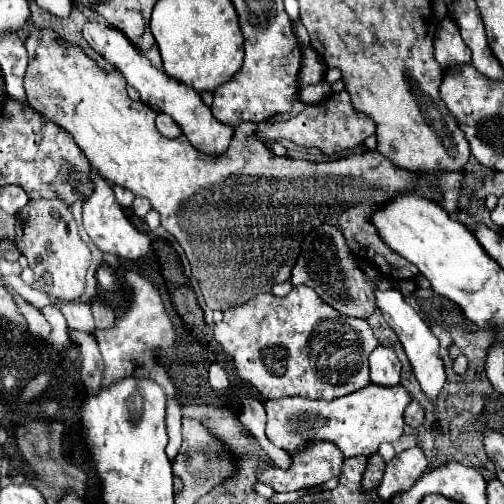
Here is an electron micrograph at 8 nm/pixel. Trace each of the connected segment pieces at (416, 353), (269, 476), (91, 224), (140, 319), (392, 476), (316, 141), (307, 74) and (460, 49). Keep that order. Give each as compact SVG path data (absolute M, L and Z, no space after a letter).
M385 290L385 292L375 292L377 298L377 306L381 310L381 314L385 316L387 324L395 330L399 342L405 348L405 354L413 366L413 372L421 384L421 390L435 400L437 394L441 392L443 384L445 384L445 368L443 368L443 360L439 358L439 340L433 336L433 332L429 330L429 326L421 320L421 316L405 302L401 292L395 290Z
M327 440L309 442L303 450L299 450L295 456L291 456L291 466L289 468L279 468L271 462L265 462L265 468L257 470L257 480L271 486L275 492L293 492L293 490L299 490L299 488L313 488L313 486L319 486L319 484L327 482L329 478L339 476L343 458L345 456L339 452L339 448L331 442L327 442Z
M91 168L91 174L89 174L91 182L95 184L93 188L93 194L85 200L83 204L83 226L87 230L87 234L91 236L91 240L97 244L97 248L101 252L111 252L119 258L129 258L129 260L135 260L135 258L141 258L145 256L149 250L151 250L151 240L147 234L139 232L129 220L127 216L123 214L121 206L117 204L115 196L113 196L113 190L111 190L111 184L107 180L103 180L103 176Z
M129 272L125 276L127 286L131 286L133 296L131 296L131 306L125 310L121 318L117 318L115 326L109 330L95 330L93 336L97 338L97 344L101 348L103 360L105 360L105 376L103 376L103 388L111 384L111 380L119 380L125 376L135 376L135 378L151 378L161 384L169 396L169 412L167 412L167 434L169 434L169 444L167 444L167 456L175 458L179 448L181 448L181 408L175 400L175 388L171 380L167 378L165 368L157 362L155 350L157 348L167 348L175 342L175 330L173 324L165 312L165 306L161 302L159 292L153 288L153 284L145 278L141 278L135 272Z
M419 446L397 454L391 462L387 462L385 476L381 480L381 486L377 488L379 498L387 502L395 494L409 490L425 470L427 470L427 460Z
M347 92L333 94L327 100L323 100L321 104L307 106L295 118L289 118L289 120L283 120L283 122L273 122L271 120L271 122L257 124L257 136L265 144L271 144L275 140L285 138L285 140L291 140L291 142L295 142L297 146L303 146L303 148L319 148L323 154L329 154L329 156L341 152L341 150L361 146L363 140L371 134L375 134L375 122L369 116L365 116L361 112L355 112Z
M303 48L303 64L301 64L301 78L299 84L315 84L325 76L325 64L321 60L321 56L317 56L317 52L313 52L313 48Z
M443 18L439 22L439 32L435 36L435 58L441 68L453 68L453 64L469 64L471 52L463 42L453 18Z

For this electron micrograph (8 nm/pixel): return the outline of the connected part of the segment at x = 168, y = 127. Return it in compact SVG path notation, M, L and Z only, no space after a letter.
M157 114L155 126L157 126L157 130L159 130L165 138L179 138L179 136L181 136L181 128L179 128L179 126L175 124L175 120L169 118L167 114Z

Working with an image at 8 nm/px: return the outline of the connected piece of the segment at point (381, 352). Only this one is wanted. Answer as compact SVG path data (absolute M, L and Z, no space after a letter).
M377 346L369 354L369 366L371 366L371 382L373 384L381 384L381 386L399 384L401 362L391 348Z

